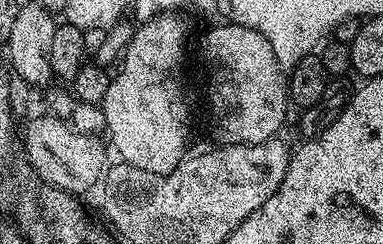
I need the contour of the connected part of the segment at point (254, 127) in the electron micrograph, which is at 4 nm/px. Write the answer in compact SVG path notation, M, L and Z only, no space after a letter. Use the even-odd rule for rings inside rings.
M226 21L220 22L220 27L215 27L203 39L203 59L207 62L207 107L211 110L211 123L215 126L215 135L220 144L226 145L249 145L250 143L264 143L266 139L276 138L283 127L283 114L289 108L289 96L287 93L288 76L285 74L285 68L277 61L277 53L273 53L273 45L261 33L257 33L248 27L242 27L236 23Z

